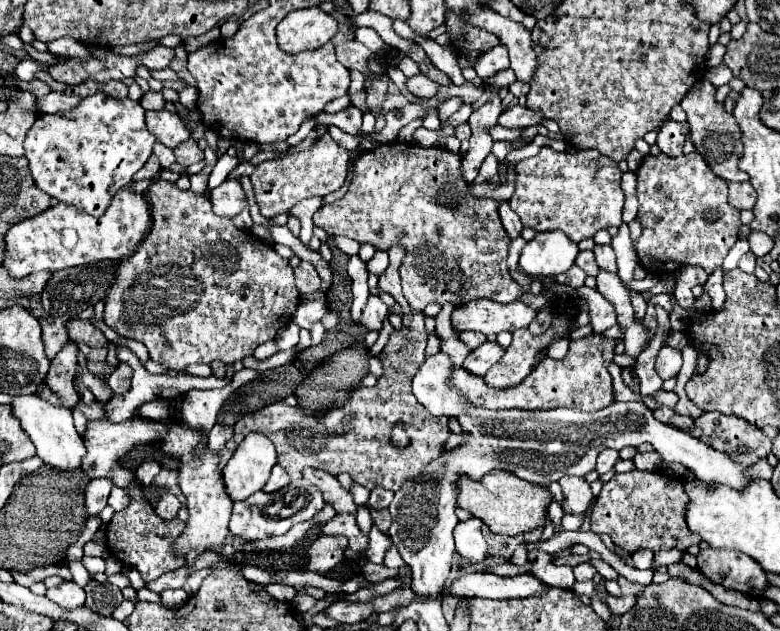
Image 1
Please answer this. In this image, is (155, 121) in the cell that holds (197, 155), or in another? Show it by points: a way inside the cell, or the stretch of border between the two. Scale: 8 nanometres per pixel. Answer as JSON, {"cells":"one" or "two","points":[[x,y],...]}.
{"cells":"two","points":[[173,149],[176,148],[176,146],[179,146],[180,144],[187,142],[192,137]]}

